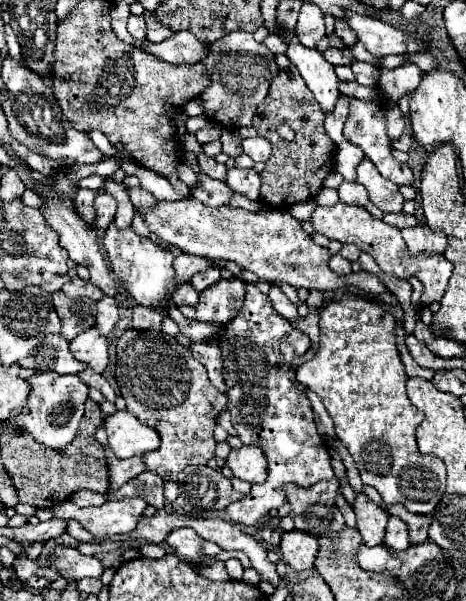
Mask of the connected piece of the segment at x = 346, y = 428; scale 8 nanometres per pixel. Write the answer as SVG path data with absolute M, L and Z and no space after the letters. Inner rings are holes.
M346 293L340 301L332 301L320 313L320 349L312 361L296 369L296 379L310 387L334 419L336 437L348 447L356 461L360 477L366 485L378 489L386 505L404 505L410 513L428 515L434 511L446 491L446 465L436 455L422 455L416 443L416 427L422 423L420 413L406 395L408 375L400 361L396 345L396 319L382 305L364 297Z

